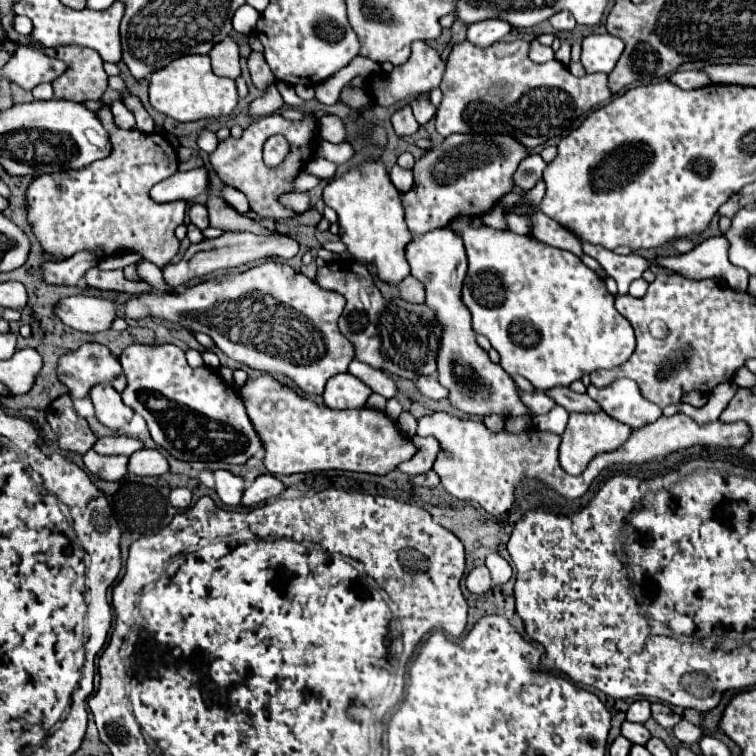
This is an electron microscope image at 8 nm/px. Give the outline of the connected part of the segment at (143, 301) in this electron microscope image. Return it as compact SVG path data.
M269 260L243 274L223 274L219 278L211 278L197 286L185 288L185 292L121 294L111 290L99 290L93 286L81 286L81 292L89 296L105 296L105 300L113 300L113 304L121 300L125 316L133 320L153 316L153 318L177 322L191 334L205 332L215 340L217 348L223 350L229 358L237 362L245 362L249 368L265 374L287 376L307 394L323 394L325 382L335 374L347 372L347 366L355 356L351 342L337 328L337 320L343 312L345 298L339 292L319 288L305 274L295 272L287 262Z

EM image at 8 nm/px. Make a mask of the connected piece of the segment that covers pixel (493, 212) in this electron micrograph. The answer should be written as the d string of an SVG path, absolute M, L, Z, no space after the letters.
M495 204L489 212L485 212L485 216L479 216L483 224L491 226L491 228L499 228L499 230L505 230L507 224L505 224L505 218L503 218L503 208L499 204Z

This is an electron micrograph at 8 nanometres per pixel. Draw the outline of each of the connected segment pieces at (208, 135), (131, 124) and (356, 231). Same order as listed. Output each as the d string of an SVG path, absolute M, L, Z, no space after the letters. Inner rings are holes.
M205 130L205 132L201 132L201 136L199 136L199 140L197 140L197 144L199 144L199 148L201 150L205 150L207 154L211 154L215 148L217 148L217 136L213 134L213 132L209 132L209 130Z
M111 102L111 110L113 110L113 116L115 116L115 124L119 126L119 128L125 128L125 130L131 130L131 128L135 128L135 118L133 118L133 114L125 108L125 104L123 102Z
M365 162L341 178L329 182L323 190L323 202L333 208L339 216L339 240L347 246L347 254L361 264L373 264L377 268L377 278L387 284L399 284L405 276L409 276L409 264L405 260L405 246L413 238L405 220L401 206L401 192L389 180L389 174L381 162Z

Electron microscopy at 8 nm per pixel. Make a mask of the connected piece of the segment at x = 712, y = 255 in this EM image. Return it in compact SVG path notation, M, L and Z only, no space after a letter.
M715 236L715 238L703 240L687 254L659 258L657 262L661 266L665 266L673 272L679 272L687 278L693 278L693 280L721 276L729 282L729 286L733 290L745 292L749 274L743 268L737 268L729 262L727 250L729 250L729 242L725 240L725 236Z

